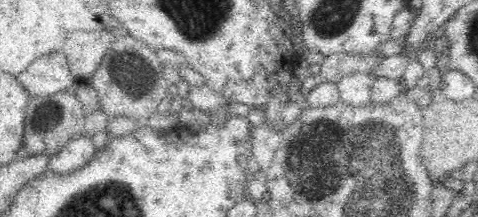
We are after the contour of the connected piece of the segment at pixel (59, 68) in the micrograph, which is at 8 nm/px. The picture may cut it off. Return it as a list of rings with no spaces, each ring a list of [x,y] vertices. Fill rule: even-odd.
[[[53,52],[37,58],[23,74],[17,76],[29,94],[51,96],[67,90],[73,82],[67,58],[63,52]]]

